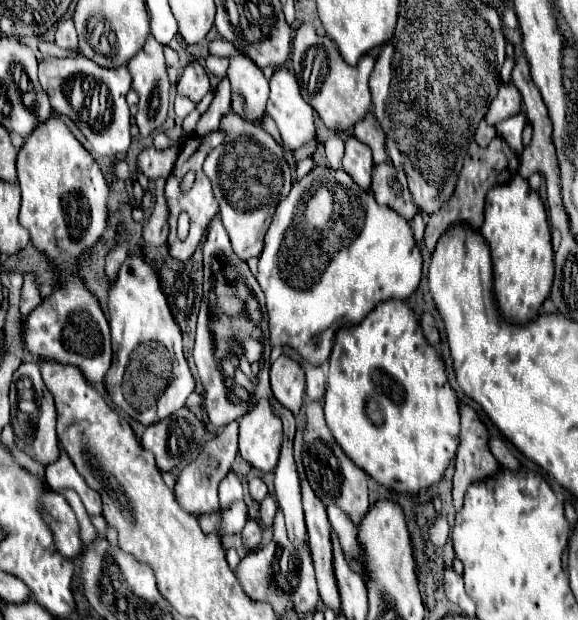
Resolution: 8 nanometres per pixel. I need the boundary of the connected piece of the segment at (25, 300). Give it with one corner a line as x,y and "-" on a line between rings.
30,274
24,276
24,286
22,286
22,296
20,296
20,314
22,320
26,320
26,316
40,304
42,296
38,292
38,286
34,282
34,278

